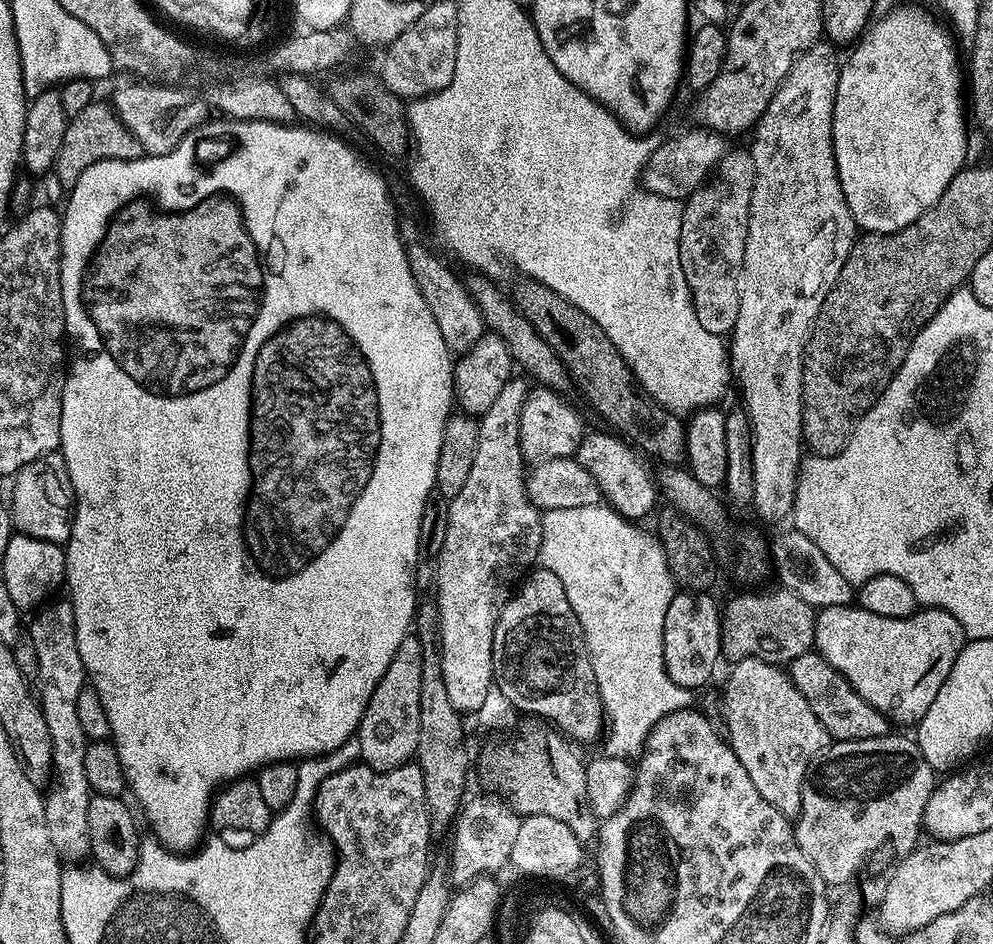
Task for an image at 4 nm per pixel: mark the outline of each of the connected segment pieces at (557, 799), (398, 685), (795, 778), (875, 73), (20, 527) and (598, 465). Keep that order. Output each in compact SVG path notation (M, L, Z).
M532 722L512 746L498 748L488 756L488 776L497 788L493 789L521 817L546 814L558 818L558 822L566 822L574 838L581 842L595 841L598 821L586 798L586 770L579 754L572 750L573 745L559 731Z
M409 634L398 642L386 674L374 686L370 702L355 730L354 739L360 746L359 759L379 772L389 772L409 763L418 746L418 697L422 695L422 646L419 635Z
M751 656L735 661L731 668L732 673L724 684L724 720L728 723L726 739L731 744L738 762L746 766L746 774L750 774L750 782L754 782L758 794L762 794L762 798L766 798L766 802L770 802L770 806L774 806L782 815L795 818L800 814L800 787L808 764L821 748L828 747L829 734L822 722L818 722L814 710L810 710L810 702L802 698L798 686L794 686L781 665Z
M897 6L892 9L891 12L885 12L879 17L881 20L873 19L871 23L867 25L866 31L855 41L854 49L848 56L844 63L840 66L840 77L838 78L838 86L836 87L836 97L834 98L834 114L832 115L832 145L834 146L834 158L836 159L836 169L838 170L838 178L842 182L842 194L846 198L846 202L850 206L850 214L854 218L857 229L864 234L875 234L878 236L888 236L892 232L902 230L906 226L910 226L910 222L914 222L919 216L922 215L926 210L930 210L930 206L934 206L934 202L938 202L938 198L942 198L942 194L946 190L946 186L950 186L950 182L956 175L959 174L960 169L965 167L966 160L964 158L969 157L968 151L968 137L970 135L970 129L968 124L964 121L964 112L966 116L966 84L960 81L960 72L962 76L962 68L956 65L956 44L957 41L954 39L953 33L949 31L947 27L943 28L938 21L932 16L927 16L920 8L903 8L903 6Z
M57 450L42 454L42 458L34 458L34 462L26 462L26 466L14 473L12 482L10 511L15 531L46 542L67 545L72 529L74 497L64 455Z
M585 431L574 459L580 463L582 470L593 476L594 482L598 482L600 495L607 507L629 522L640 522L652 507L657 507L658 484L654 479L654 472L648 469L649 461L627 439L611 431L603 431Z

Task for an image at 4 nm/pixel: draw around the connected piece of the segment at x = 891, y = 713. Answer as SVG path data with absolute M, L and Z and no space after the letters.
M843 604L842 606L819 609L816 614L815 651L819 652L820 657L826 662L830 662L830 666L834 666L834 670L842 673L846 682L850 682L850 686L854 686L854 690L858 690L858 694L862 694L862 698L866 698L866 702L870 702L870 706L874 706L874 710L882 713L893 725L909 724L909 726L915 726L920 723L921 718L926 714L926 710L930 710L930 705L934 703L934 697L938 695L938 689L942 687L942 682L946 682L946 674L950 674L950 666L954 666L954 662L965 643L966 637L962 626L958 626L958 618L946 614L946 610L941 608L924 608L913 612L911 616L906 618L882 618L882 614L870 614L870 610L865 608Z

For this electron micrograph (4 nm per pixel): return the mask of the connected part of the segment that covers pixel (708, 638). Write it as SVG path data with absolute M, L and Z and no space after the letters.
M691 590L677 591L676 596L670 602L670 610L666 610L666 626L662 634L664 643L664 661L666 662L666 674L683 688L699 690L708 679L716 672L716 663L721 663L720 650L720 621L722 619L721 605L716 605L716 600L707 591L694 592Z

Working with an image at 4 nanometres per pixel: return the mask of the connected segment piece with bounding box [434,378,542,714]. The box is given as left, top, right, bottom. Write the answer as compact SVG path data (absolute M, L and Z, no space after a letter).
M508 380L506 386L502 386L497 400L490 405L490 410L486 410L484 415L479 417L480 433L478 450L474 454L474 467L470 469L462 490L458 490L458 494L449 499L446 542L442 542L442 550L434 561L434 603L440 614L438 651L442 662L442 678L446 682L446 694L450 694L450 702L454 702L457 712L461 714L479 712L482 702L486 702L486 698L493 691L492 639L498 626L500 611L506 606L518 581L537 563L540 555L542 512L530 502L524 485L526 461L520 449L518 434L520 411L530 391L529 381L524 380Z

